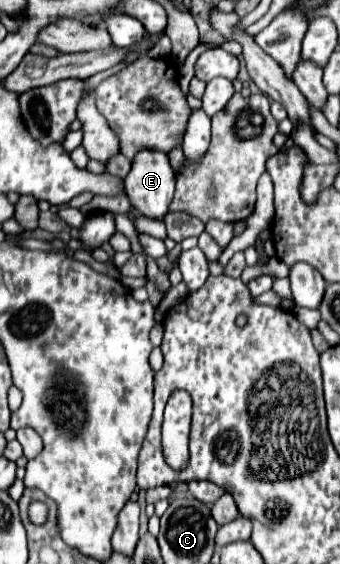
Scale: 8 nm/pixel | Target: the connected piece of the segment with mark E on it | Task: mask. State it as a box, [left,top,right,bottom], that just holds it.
[124,150,176,222]

